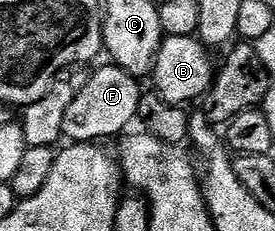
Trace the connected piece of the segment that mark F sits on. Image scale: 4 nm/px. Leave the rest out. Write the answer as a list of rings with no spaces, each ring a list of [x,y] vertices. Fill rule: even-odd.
[[[105,63],[102,69],[88,74],[75,99],[71,99],[71,107],[67,107],[67,119],[63,119],[65,137],[73,143],[105,143],[108,137],[120,138],[130,128],[128,125],[138,120],[143,92],[141,85],[138,78],[112,63]]]

